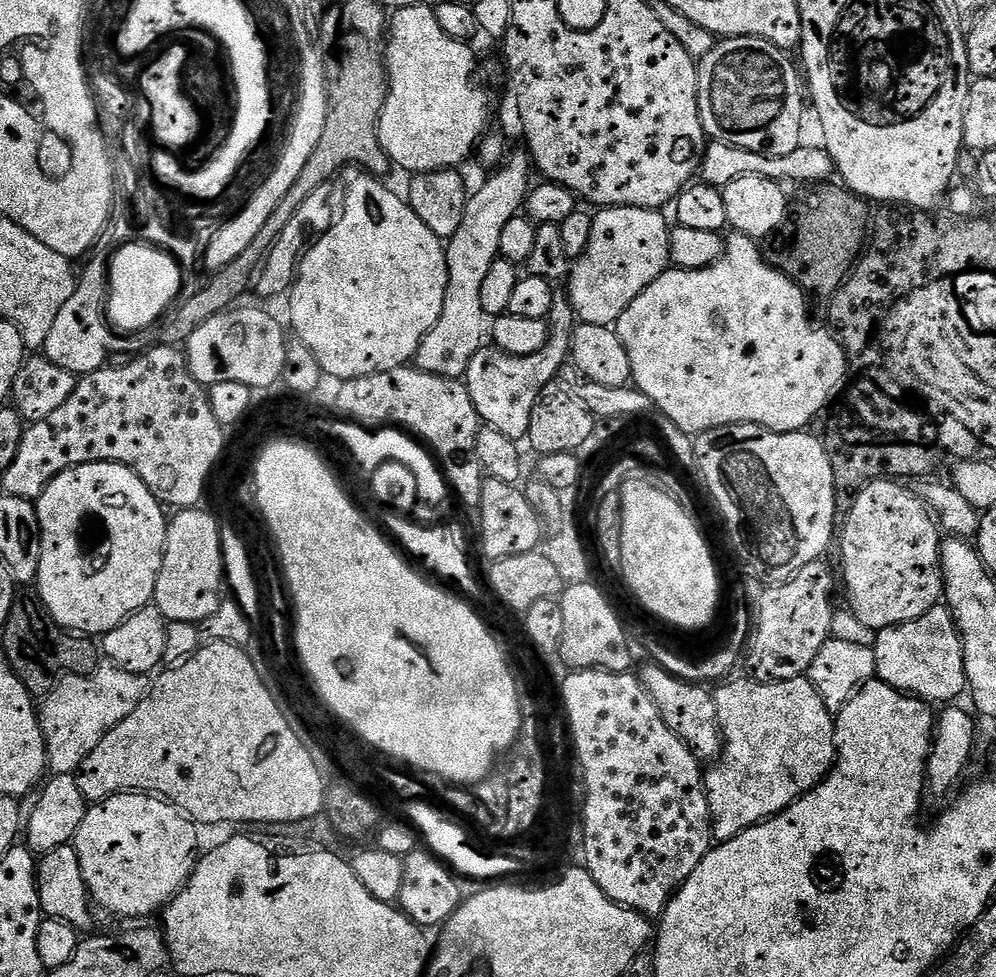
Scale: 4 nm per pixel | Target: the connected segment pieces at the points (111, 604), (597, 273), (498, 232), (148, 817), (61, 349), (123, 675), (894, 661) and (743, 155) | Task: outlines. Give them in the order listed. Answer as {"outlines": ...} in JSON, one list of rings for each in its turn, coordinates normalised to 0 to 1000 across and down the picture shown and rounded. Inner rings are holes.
{"outlines":[[[[83,475],[77,479],[66,481],[46,497],[46,502],[34,513],[38,534],[40,535],[40,550],[42,551],[42,575],[38,579],[35,601],[38,603],[40,615],[48,622],[48,626],[61,643],[68,644],[89,653],[103,652],[104,648],[114,645],[127,633],[131,633],[139,624],[150,621],[157,609],[157,597],[163,583],[165,574],[165,560],[169,546],[169,532],[165,528],[166,521],[154,504],[139,489],[139,485],[124,475]]],[[[604,213],[594,222],[592,248],[588,248],[588,256],[577,266],[573,279],[568,288],[568,298],[574,306],[574,316],[587,332],[617,333],[622,322],[661,285],[670,278],[675,261],[673,260],[673,244],[675,233],[673,225],[667,222],[666,216],[658,213]]],[[[526,154],[511,155],[495,176],[498,177],[479,197],[477,193],[471,200],[464,231],[460,231],[460,240],[456,240],[448,248],[450,288],[444,325],[436,330],[436,338],[428,342],[416,365],[417,376],[444,387],[463,388],[470,381],[476,362],[487,355],[488,324],[484,317],[484,292],[492,272],[496,272],[502,262],[504,235],[508,232],[508,227],[523,220],[526,207],[536,188],[534,161]]],[[[120,811],[105,819],[93,822],[88,832],[82,837],[82,845],[78,845],[74,867],[78,874],[78,882],[82,886],[82,899],[88,908],[88,916],[97,930],[105,929],[112,938],[121,938],[124,942],[137,942],[140,938],[153,938],[168,929],[170,923],[185,910],[185,904],[192,899],[193,892],[197,889],[199,879],[198,844],[181,828],[177,827],[167,818],[147,811]]],[[[95,257],[91,259],[90,265],[94,268],[92,278],[81,277],[78,290],[70,309],[58,317],[58,325],[54,325],[54,334],[50,342],[46,342],[46,350],[42,357],[43,363],[47,364],[54,375],[62,375],[64,379],[76,382],[77,386],[88,385],[99,377],[109,372],[108,363],[116,364],[119,360],[133,360],[129,362],[141,362],[150,355],[151,344],[149,340],[128,340],[127,343],[118,342],[116,336],[108,332],[108,319],[100,315],[102,311],[102,291],[98,280],[102,280],[104,264]]],[[[101,682],[88,692],[64,692],[38,725],[40,746],[46,759],[48,790],[52,794],[79,791],[82,780],[90,776],[94,764],[118,743],[149,712],[149,692],[131,690],[121,684]],[[44,721],[44,722],[43,722]]],[[[951,620],[930,624],[926,633],[885,643],[879,648],[880,692],[895,704],[921,712],[929,719],[960,719],[972,704],[968,662],[963,645]]],[[[715,145],[708,150],[707,167],[705,169],[706,187],[727,193],[737,182],[750,180],[764,180],[777,185],[796,184],[803,190],[814,190],[836,183],[837,173],[833,158],[826,150],[810,151],[804,149],[788,160],[766,160],[753,154],[745,154],[741,149],[733,149],[722,145]]]]}

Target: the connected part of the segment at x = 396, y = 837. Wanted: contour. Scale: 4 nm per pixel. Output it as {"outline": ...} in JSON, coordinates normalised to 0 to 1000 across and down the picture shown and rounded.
{"outline":[[[406,841],[404,843],[385,844],[380,852],[378,860],[380,867],[388,873],[396,874],[405,878],[406,881],[406,902],[402,908],[402,920],[400,928],[402,932],[407,933],[420,949],[427,952],[433,950],[441,951],[449,946],[450,941],[461,931],[463,925],[468,920],[468,912],[461,905],[453,888],[435,876],[433,871],[415,872],[420,864],[420,858],[417,851]]]}

